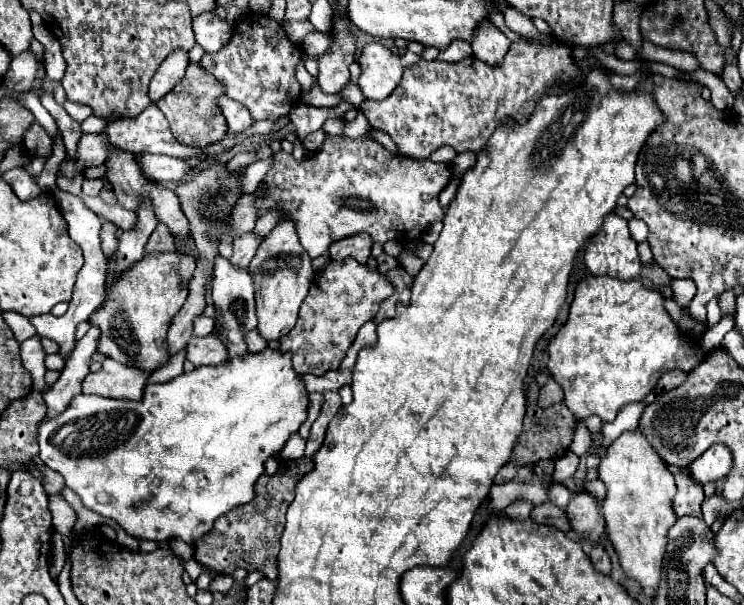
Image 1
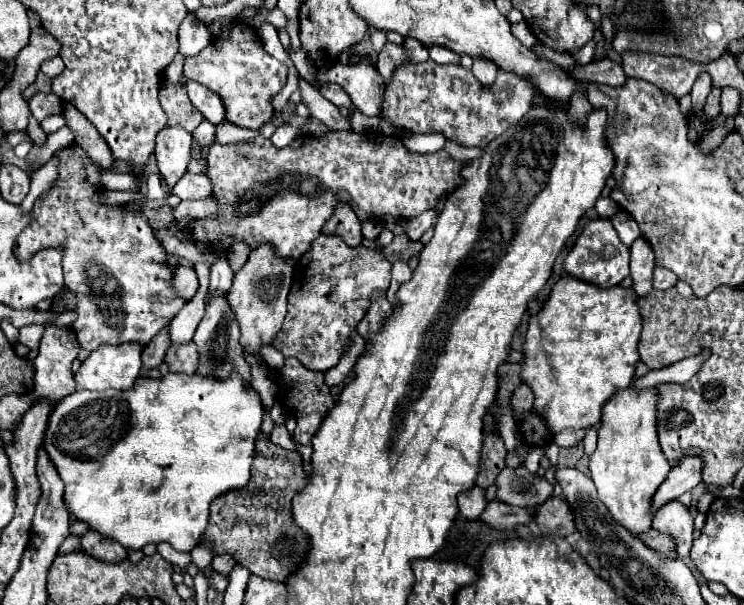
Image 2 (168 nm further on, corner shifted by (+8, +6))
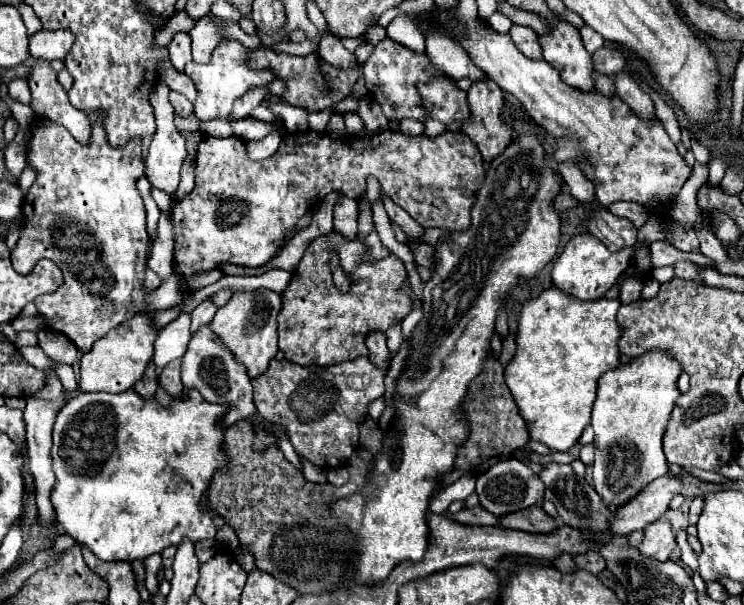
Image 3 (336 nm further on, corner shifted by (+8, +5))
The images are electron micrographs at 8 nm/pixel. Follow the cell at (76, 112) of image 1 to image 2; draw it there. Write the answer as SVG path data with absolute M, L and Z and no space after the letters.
M35 93L29 99L29 109L37 121L43 121L47 115L55 115L63 111L63 101L53 93Z

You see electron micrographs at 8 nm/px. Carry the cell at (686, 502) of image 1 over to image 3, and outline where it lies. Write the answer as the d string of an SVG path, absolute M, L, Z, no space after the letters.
M661 518L645 528L645 540L639 546L639 550L645 552L645 556L653 556L653 558L665 562L665 560L669 560L669 556L675 548L677 548L677 540L675 540L673 526L669 520Z

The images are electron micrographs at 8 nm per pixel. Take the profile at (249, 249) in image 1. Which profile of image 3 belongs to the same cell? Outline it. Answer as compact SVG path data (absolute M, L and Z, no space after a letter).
M211 298L203 300L203 302L199 304L199 308L191 312L191 318L193 318L193 322L191 322L191 332L195 332L197 328L201 328L201 326L209 324L209 322L213 320L215 312L217 312L217 306L215 306L215 302L213 302Z

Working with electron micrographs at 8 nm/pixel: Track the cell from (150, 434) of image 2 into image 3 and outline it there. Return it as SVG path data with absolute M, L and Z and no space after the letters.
M129 388L129 392L121 392L121 394L107 394L107 392L95 392L95 394L77 394L73 400L69 400L61 412L57 414L57 422L53 426L53 470L57 476L57 484L51 492L51 502L57 514L57 524L59 528L73 536L75 542L85 544L93 550L95 556L99 556L101 560L143 560L155 552L161 552L167 546L179 546L183 542L183 538L189 538L191 542L199 542L199 540L207 540L211 538L211 514L207 512L207 508L203 508L203 500L207 494L207 488L213 480L213 476L217 472L221 472L227 464L229 464L229 456L223 450L223 442L225 442L225 424L223 424L223 416L229 412L227 404L211 404L207 402L197 390L189 390L187 396L177 396L169 402L169 406L161 406L157 402L157 398L143 398L139 396L133 388Z

